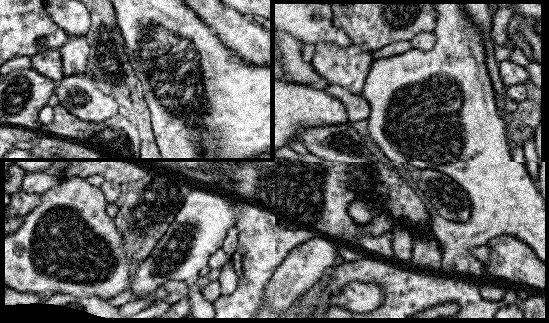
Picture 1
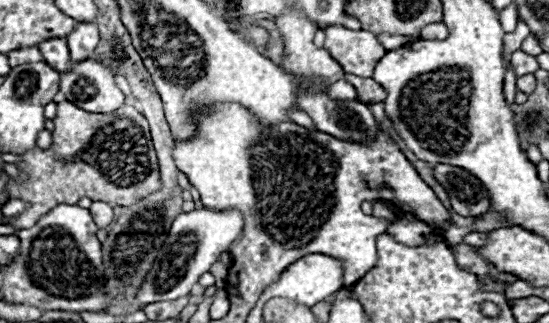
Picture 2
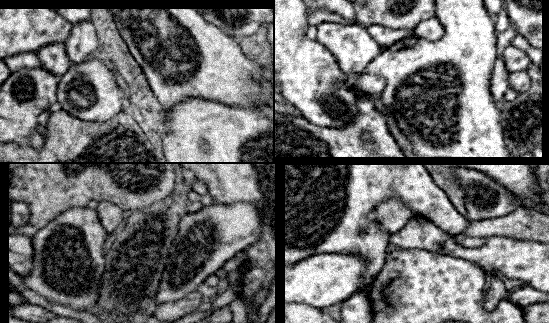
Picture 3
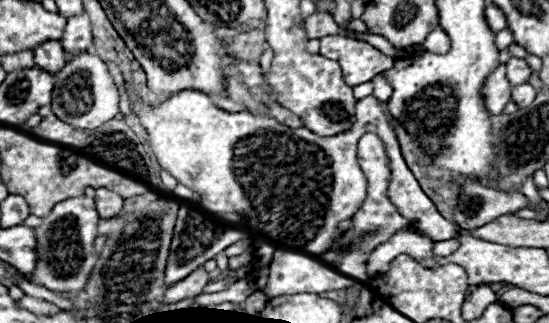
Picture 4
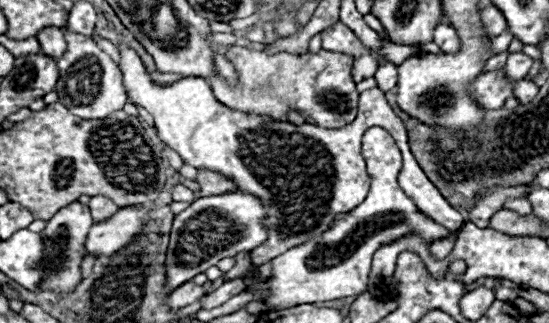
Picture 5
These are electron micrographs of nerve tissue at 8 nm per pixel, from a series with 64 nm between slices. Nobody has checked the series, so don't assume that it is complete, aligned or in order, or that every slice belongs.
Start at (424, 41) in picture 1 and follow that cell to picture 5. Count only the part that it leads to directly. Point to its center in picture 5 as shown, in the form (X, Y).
(445, 36)

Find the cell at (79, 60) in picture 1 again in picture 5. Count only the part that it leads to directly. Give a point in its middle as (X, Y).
(83, 17)

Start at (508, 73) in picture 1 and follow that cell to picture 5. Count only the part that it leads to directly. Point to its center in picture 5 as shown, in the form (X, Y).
(518, 65)

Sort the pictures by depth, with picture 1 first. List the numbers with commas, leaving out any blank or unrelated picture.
1, 2, 3, 4, 5

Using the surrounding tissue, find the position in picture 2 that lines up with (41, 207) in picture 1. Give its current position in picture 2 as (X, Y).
(32, 229)

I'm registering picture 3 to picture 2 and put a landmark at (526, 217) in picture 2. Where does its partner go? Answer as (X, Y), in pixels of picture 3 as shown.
(536, 220)

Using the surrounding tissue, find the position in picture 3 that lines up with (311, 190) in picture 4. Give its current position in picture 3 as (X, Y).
(327, 183)

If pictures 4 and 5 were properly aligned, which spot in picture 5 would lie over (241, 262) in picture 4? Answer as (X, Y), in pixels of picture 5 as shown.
(232, 277)

